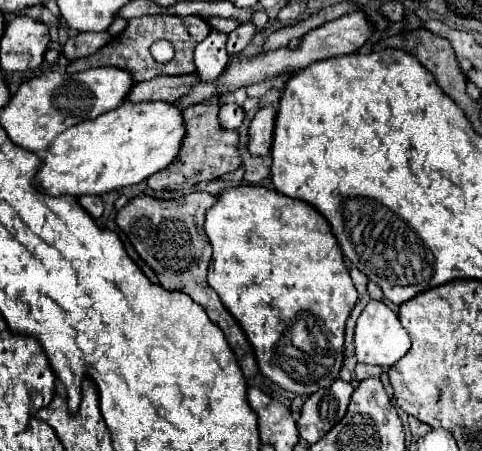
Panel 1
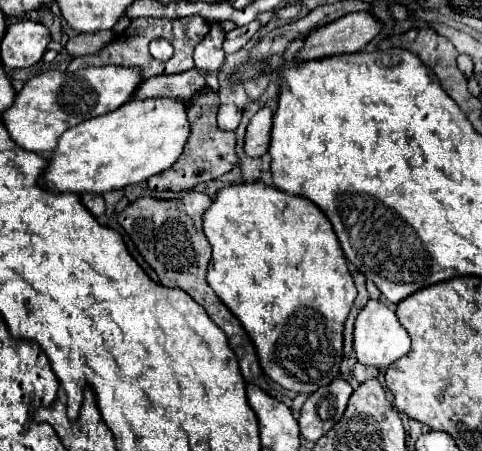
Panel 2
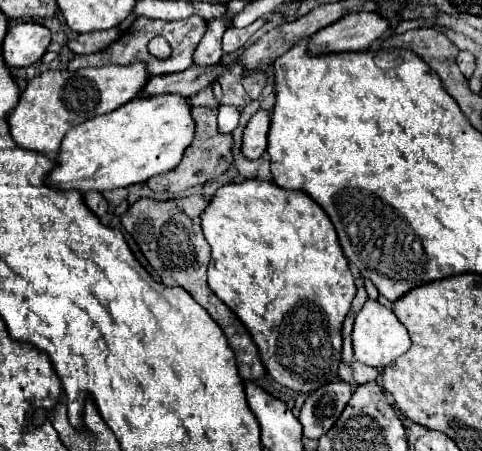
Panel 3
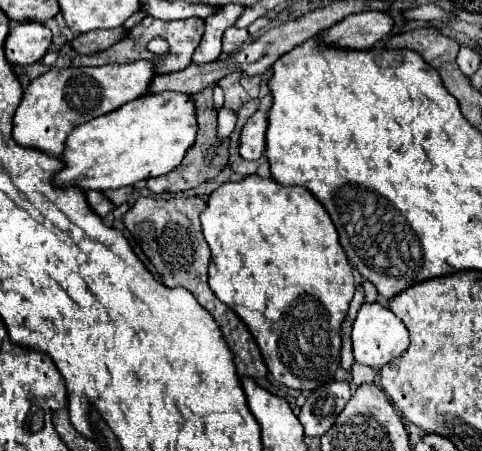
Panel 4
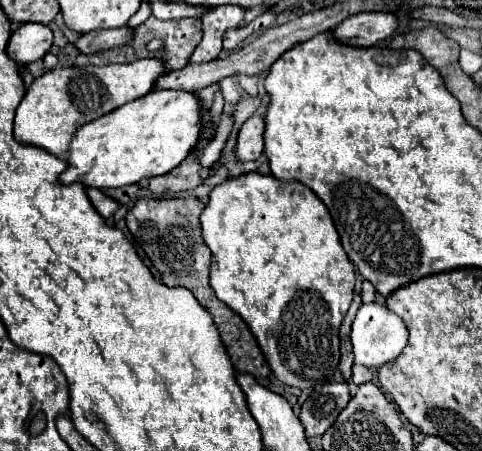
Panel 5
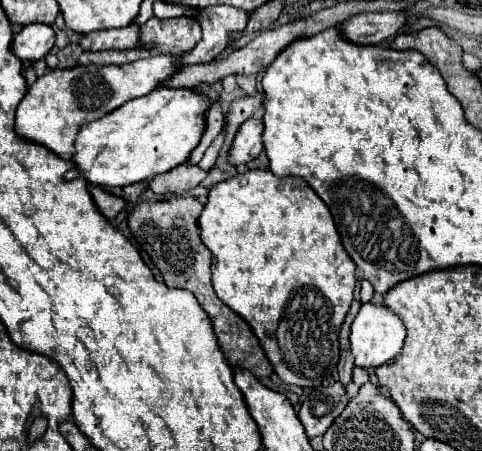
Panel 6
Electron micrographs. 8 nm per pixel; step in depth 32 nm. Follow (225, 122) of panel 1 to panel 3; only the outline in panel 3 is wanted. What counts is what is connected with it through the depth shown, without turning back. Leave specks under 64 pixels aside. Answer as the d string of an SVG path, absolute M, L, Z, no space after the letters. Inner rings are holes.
M220 106L220 112L218 112L218 130L222 134L230 134L236 126L238 126L238 120L240 120L240 110L234 108L234 106Z

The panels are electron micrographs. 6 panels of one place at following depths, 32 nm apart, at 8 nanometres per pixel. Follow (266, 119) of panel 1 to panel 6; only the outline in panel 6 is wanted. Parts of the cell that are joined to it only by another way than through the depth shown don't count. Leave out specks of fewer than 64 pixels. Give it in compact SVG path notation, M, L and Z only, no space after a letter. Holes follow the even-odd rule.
M250 118L240 126L240 132L234 138L232 150L230 150L230 162L232 164L246 164L262 152L262 130L264 124L258 118Z

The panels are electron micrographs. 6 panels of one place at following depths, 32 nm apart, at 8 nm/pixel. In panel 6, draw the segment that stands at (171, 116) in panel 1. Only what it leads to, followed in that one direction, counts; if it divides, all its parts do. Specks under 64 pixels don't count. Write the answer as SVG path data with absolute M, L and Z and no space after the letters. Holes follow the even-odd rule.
M156 88L142 98L134 98L124 106L112 110L110 114L102 116L100 120L86 124L80 130L80 136L76 136L76 148L72 156L74 168L64 174L64 180L74 180L80 174L88 184L128 186L128 184L150 180L158 174L164 174L180 166L184 160L188 160L190 152L200 144L202 134L206 130L208 108L210 108L210 100L206 96L198 94L196 90L184 90L184 88L178 88L178 90Z

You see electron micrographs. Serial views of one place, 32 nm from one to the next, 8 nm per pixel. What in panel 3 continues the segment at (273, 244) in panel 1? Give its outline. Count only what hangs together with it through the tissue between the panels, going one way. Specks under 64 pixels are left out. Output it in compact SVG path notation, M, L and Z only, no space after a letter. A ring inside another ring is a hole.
M252 178L252 180L244 180L240 184L226 184L226 186L218 188L214 198L210 200L210 206L202 212L202 230L204 230L208 244L212 246L212 262L214 262L214 266L208 268L208 284L216 292L216 296L246 324L246 330L250 332L254 344L258 346L260 360L262 360L266 372L278 384L282 384L290 390L296 390L296 392L314 392L316 388L332 382L338 376L338 364L342 360L342 322L344 322L346 314L350 312L350 304L356 296L356 286L354 286L354 276L348 268L348 260L340 248L336 230L334 230L332 222L328 220L326 212L322 208L318 208L318 204L314 200L310 200L304 192L282 190L280 186L276 186L272 182L262 182L258 178Z

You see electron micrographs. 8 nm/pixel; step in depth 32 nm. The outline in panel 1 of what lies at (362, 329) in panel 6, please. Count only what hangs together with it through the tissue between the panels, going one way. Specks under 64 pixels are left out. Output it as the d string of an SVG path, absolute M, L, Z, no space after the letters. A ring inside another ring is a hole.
M370 300L366 304L366 308L362 310L362 314L358 316L354 344L356 344L358 362L362 362L362 364L378 364L378 366L390 368L394 362L398 362L410 350L410 336L402 328L398 316L384 302Z

